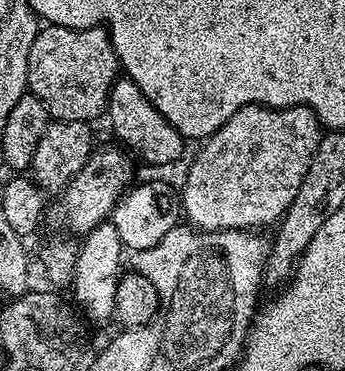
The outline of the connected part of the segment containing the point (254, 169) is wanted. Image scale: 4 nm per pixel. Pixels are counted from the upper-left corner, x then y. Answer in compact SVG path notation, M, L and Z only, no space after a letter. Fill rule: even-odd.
M253 103L250 107L239 109L235 117L231 117L214 135L200 144L201 152L193 159L189 172L185 175L185 184L180 184L179 198L184 218L198 231L252 231L254 229L272 228L274 224L285 216L285 210L295 201L295 193L299 193L299 185L303 185L303 177L307 177L307 169L311 165L311 157L315 157L315 149L319 145L323 134L321 122L310 107L260 107Z

